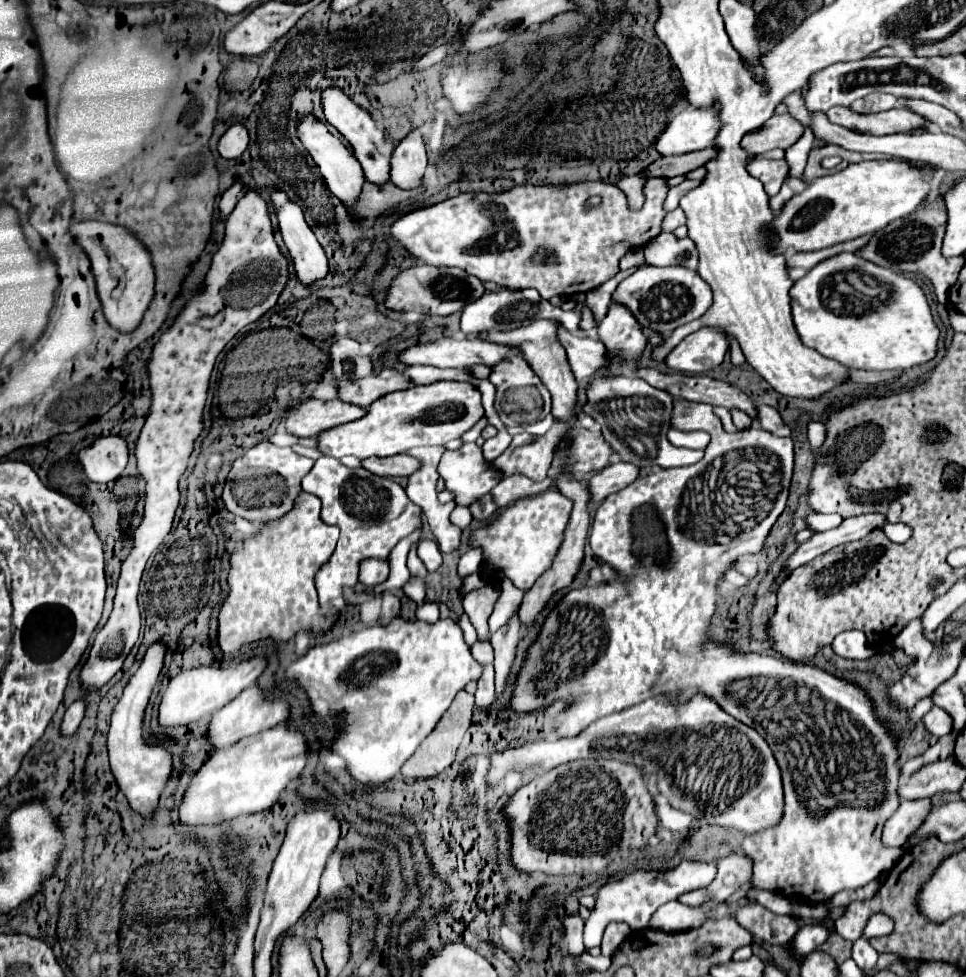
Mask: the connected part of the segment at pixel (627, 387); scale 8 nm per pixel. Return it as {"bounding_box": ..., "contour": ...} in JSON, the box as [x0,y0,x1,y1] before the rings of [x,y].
{"bounding_box":[583,377,703,467],"contour":[[[595,377],[589,383],[587,405],[583,407],[583,411],[591,415],[597,423],[601,423],[605,441],[621,455],[621,461],[625,463],[637,467],[677,467],[693,465],[703,457],[703,451],[671,447],[671,443],[667,441],[667,431],[671,427],[673,397],[667,391],[651,387],[639,377]]]}

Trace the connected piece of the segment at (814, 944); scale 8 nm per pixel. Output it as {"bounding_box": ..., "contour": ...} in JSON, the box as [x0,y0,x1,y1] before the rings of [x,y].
{"bounding_box":[791,925,829,957],"contour":[[[799,925],[799,931],[791,939],[791,951],[795,951],[795,955],[799,957],[805,957],[822,945],[829,936],[829,931],[821,925]]]}

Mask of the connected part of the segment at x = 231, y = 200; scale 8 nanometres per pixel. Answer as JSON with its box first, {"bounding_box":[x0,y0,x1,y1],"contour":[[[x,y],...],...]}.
{"bounding_box":[219,183,247,219],"contour":[[[235,183],[233,187],[229,187],[229,189],[223,193],[221,201],[219,201],[219,215],[221,215],[223,219],[227,219],[227,217],[231,215],[231,211],[235,209],[237,201],[239,201],[245,193],[247,193],[247,189],[245,189],[241,183]]]}

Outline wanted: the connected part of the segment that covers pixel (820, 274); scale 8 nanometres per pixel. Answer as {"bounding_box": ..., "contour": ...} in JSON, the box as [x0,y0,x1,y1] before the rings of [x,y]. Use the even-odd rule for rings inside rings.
{"bounding_box":[789,253,939,369],"contour":[[[839,253],[817,263],[805,277],[795,281],[789,295],[793,323],[803,345],[815,349],[823,357],[843,363],[847,369],[907,369],[935,357],[939,327],[931,317],[931,309],[921,287],[901,273],[883,269],[855,253]],[[851,271],[871,275],[875,281],[889,285],[889,299],[873,311],[855,315],[851,311],[851,303],[855,303],[855,291],[851,291]]]}

